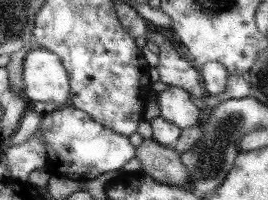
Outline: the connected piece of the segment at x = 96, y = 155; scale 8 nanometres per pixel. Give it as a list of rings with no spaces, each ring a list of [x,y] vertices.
[[[63,105],[44,112],[34,131],[44,143],[44,170],[53,177],[85,181],[109,171],[121,171],[126,162],[134,160],[134,149],[127,139],[93,121],[85,112],[71,105]]]

